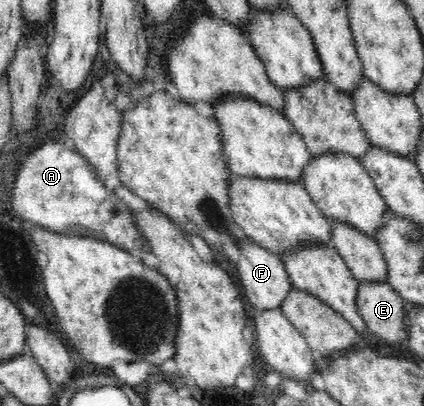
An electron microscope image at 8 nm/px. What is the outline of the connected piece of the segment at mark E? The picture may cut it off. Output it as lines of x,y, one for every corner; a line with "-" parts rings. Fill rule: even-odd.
379,281
359,282
356,304
361,319
376,337
407,347
405,301
391,285

